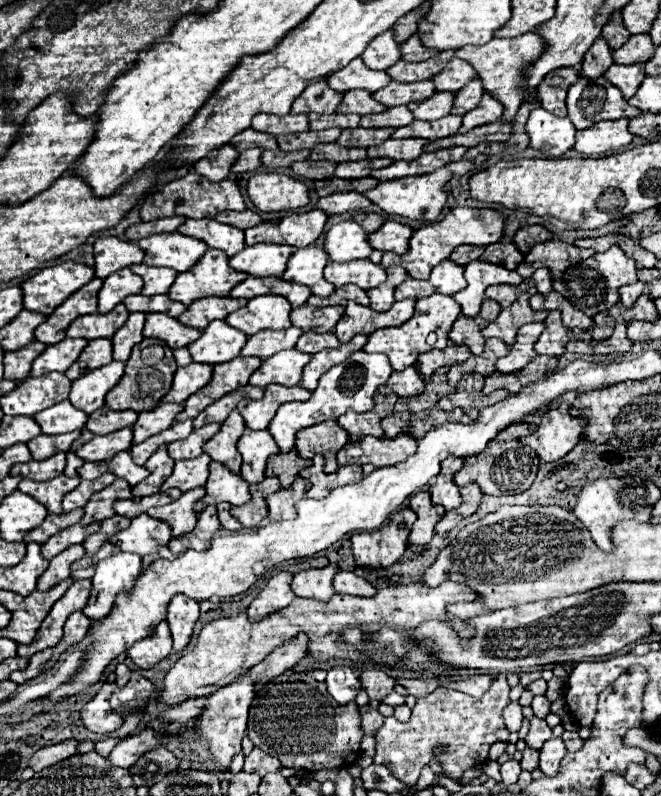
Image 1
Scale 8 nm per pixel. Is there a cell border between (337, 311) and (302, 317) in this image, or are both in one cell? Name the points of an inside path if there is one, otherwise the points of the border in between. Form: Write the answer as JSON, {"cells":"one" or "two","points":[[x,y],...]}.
{"cells":"one","points":[[331,321]]}

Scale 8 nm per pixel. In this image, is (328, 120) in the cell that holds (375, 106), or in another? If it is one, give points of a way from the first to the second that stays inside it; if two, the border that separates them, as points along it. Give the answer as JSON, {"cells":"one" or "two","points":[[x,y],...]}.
{"cells":"two","points":[[336,113],[345,115],[360,115],[361,117]]}

